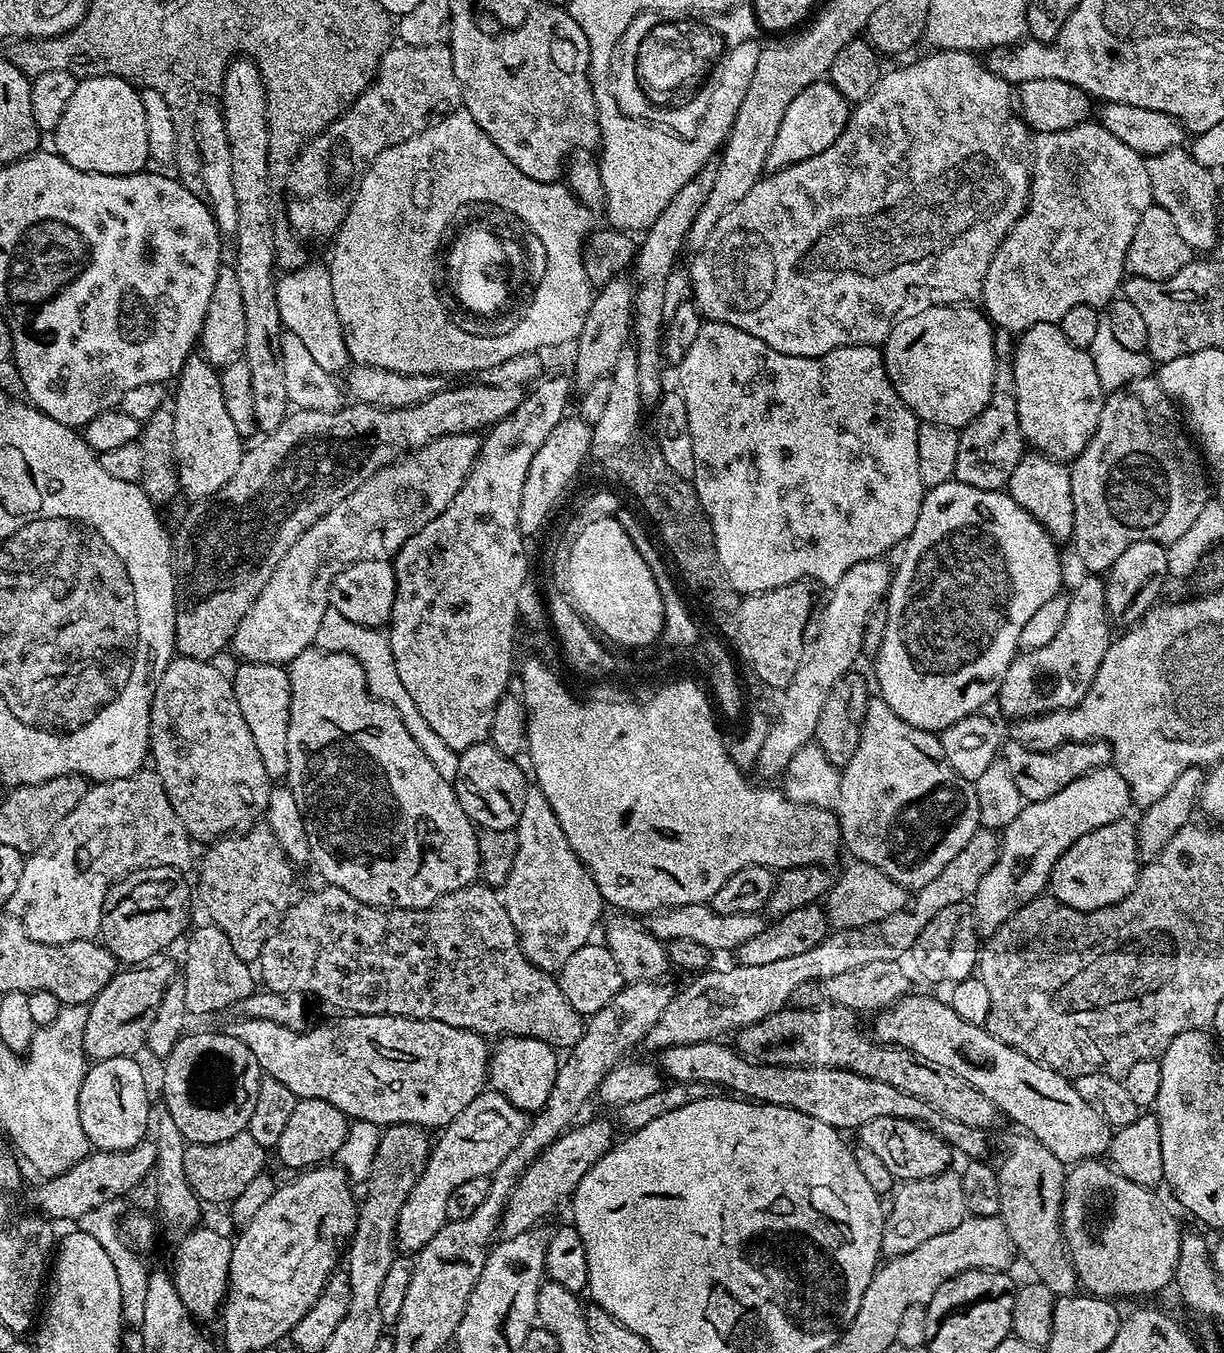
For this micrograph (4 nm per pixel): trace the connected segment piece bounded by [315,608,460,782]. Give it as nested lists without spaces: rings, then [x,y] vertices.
[[[328,608],[326,614],[322,614],[322,623],[318,625],[315,647],[324,652],[345,652],[354,657],[366,674],[369,692],[400,712],[406,730],[410,730],[410,738],[414,738],[414,742],[422,746],[422,754],[426,754],[426,758],[434,762],[434,770],[438,770],[442,778],[450,782],[455,781],[460,757],[450,746],[446,746],[446,742],[442,742],[442,738],[438,738],[438,734],[434,734],[434,730],[430,730],[426,718],[418,714],[418,706],[414,706],[414,698],[406,694],[406,686],[402,686],[402,678],[398,678],[398,666],[394,666],[394,654],[388,656],[390,642],[381,629],[358,626],[358,622],[350,622],[350,618],[338,614],[338,610]]]

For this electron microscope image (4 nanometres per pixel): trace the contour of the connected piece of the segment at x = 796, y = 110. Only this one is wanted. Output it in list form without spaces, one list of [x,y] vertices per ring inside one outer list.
[[[827,79],[806,86],[806,90],[802,90],[802,94],[790,102],[782,118],[782,126],[778,126],[774,146],[770,146],[767,171],[776,172],[794,162],[814,158],[814,154],[822,154],[822,150],[826,150],[838,138],[838,134],[842,134],[849,111],[848,101],[838,94],[838,90]]]

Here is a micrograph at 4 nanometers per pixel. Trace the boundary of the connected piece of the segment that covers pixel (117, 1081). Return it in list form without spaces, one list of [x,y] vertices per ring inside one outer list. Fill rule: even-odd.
[[[131,1056],[106,1058],[95,1061],[85,1071],[78,1090],[78,1118],[82,1118],[82,1130],[86,1130],[86,1138],[93,1149],[117,1152],[133,1148],[145,1139],[147,1132],[144,1131],[150,1128],[148,1084],[140,1062]]]

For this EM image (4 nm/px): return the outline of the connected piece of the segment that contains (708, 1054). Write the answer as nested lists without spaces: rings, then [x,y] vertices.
[[[719,1039],[694,1042],[682,1046],[670,1046],[658,1056],[658,1067],[669,1081],[678,1084],[702,1082],[720,1090],[727,1090],[740,1098],[747,1098],[761,1104],[773,1104],[826,1122],[826,1126],[837,1130],[852,1128],[858,1130],[874,1118],[906,1118],[931,1128],[946,1141],[948,1147],[960,1152],[964,1158],[984,1158],[988,1152],[989,1133],[983,1128],[962,1126],[954,1118],[946,1118],[931,1108],[922,1098],[906,1094],[886,1082],[866,1078],[845,1068],[813,1068],[811,1066],[789,1066],[787,1064],[756,1064],[736,1051],[731,1043],[720,1044]]]

